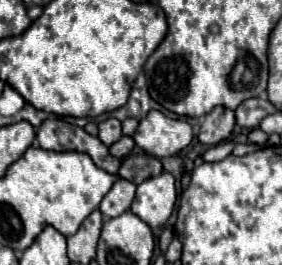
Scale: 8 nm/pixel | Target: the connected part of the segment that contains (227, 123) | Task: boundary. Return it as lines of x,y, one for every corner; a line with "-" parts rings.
218,106
202,118
198,140
206,146
216,146
216,144
226,142
232,130
234,130
234,112
224,106

